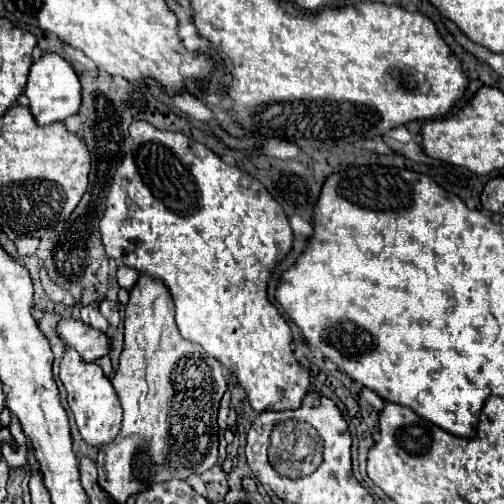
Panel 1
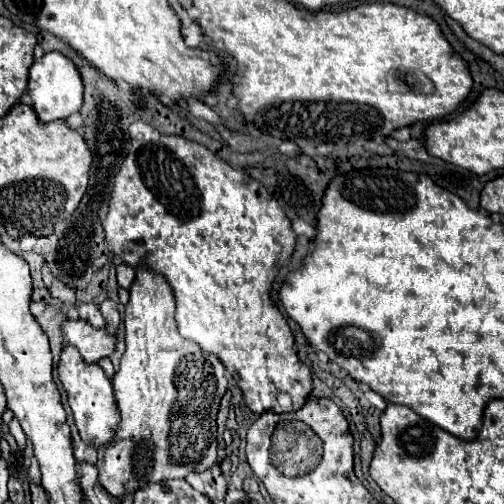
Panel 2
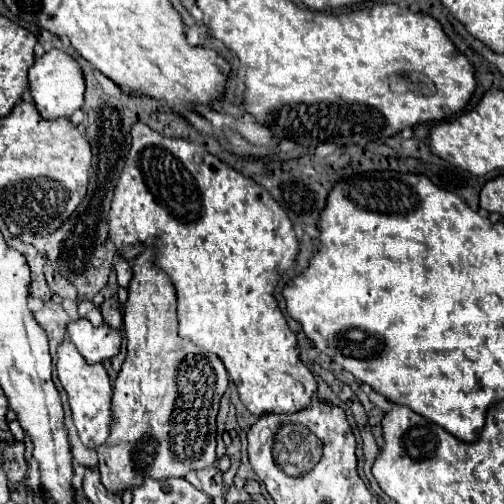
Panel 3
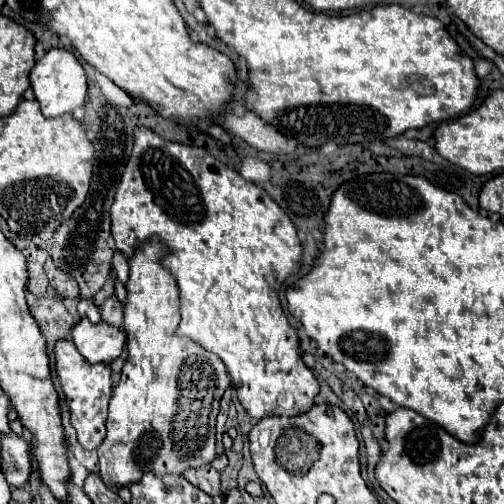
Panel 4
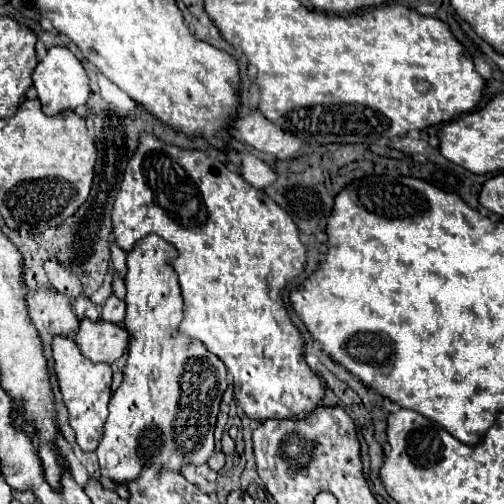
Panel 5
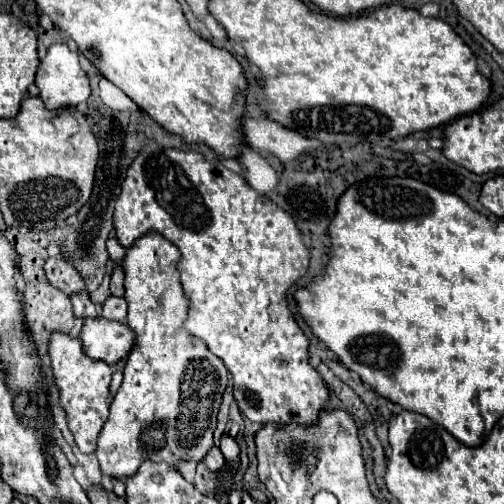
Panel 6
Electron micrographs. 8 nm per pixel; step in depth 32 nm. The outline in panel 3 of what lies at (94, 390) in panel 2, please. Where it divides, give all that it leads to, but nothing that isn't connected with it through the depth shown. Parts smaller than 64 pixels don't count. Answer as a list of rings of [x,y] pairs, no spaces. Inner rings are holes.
[[[66,340],[60,344],[56,372],[58,372],[58,380],[62,382],[62,386],[68,394],[68,404],[72,408],[72,420],[78,428],[82,444],[88,448],[102,446],[110,434],[110,426],[114,420],[112,418],[112,386],[110,386],[106,370],[100,364],[88,364],[80,356],[76,346],[68,344],[68,340]]]

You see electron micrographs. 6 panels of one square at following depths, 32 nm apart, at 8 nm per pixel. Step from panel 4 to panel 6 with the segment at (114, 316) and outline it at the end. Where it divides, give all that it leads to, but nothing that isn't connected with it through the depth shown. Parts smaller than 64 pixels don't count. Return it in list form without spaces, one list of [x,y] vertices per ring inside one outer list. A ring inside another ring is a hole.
[[[110,296],[106,298],[106,302],[102,304],[102,318],[106,320],[116,320],[116,322],[126,322],[126,300],[118,298],[118,296]]]

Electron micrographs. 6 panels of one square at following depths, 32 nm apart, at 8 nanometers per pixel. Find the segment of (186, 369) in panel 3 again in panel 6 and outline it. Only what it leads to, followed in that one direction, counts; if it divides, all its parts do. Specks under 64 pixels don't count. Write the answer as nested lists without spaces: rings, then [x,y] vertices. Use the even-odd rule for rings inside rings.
[[[148,232],[126,250],[126,326],[134,332],[136,344],[128,354],[122,386],[110,402],[110,416],[96,448],[100,470],[110,478],[130,478],[146,460],[166,462],[172,468],[186,460],[200,464],[214,446],[212,434],[228,370],[202,340],[194,340],[182,330],[188,300],[184,300],[176,276],[178,254],[176,246],[156,232]]]

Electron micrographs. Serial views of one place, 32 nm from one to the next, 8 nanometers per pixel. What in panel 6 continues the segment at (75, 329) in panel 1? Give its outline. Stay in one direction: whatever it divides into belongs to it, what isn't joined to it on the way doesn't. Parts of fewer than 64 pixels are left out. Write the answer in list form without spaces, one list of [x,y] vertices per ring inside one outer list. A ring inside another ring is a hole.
[[[98,318],[84,320],[78,338],[82,340],[86,356],[90,356],[92,360],[102,360],[112,366],[132,350],[134,332],[126,328],[126,324]]]

